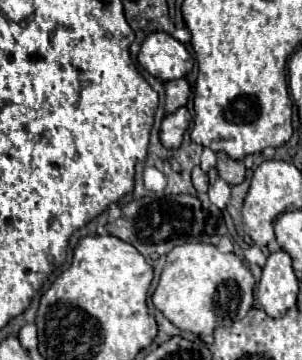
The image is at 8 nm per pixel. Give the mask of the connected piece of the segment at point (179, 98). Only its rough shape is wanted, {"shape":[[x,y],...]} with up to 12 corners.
{"shape":[[185,79],[165,83],[167,113],[187,105],[189,83]]}

